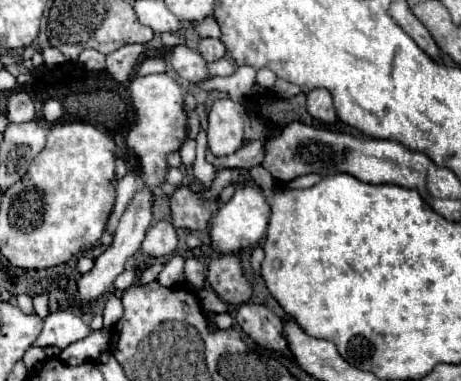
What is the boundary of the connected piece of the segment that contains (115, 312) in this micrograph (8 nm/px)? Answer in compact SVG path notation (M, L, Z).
M111 295L107 299L107 305L105 305L105 311L103 311L103 319L105 319L105 327L107 329L113 329L113 325L123 317L123 303L119 297Z

